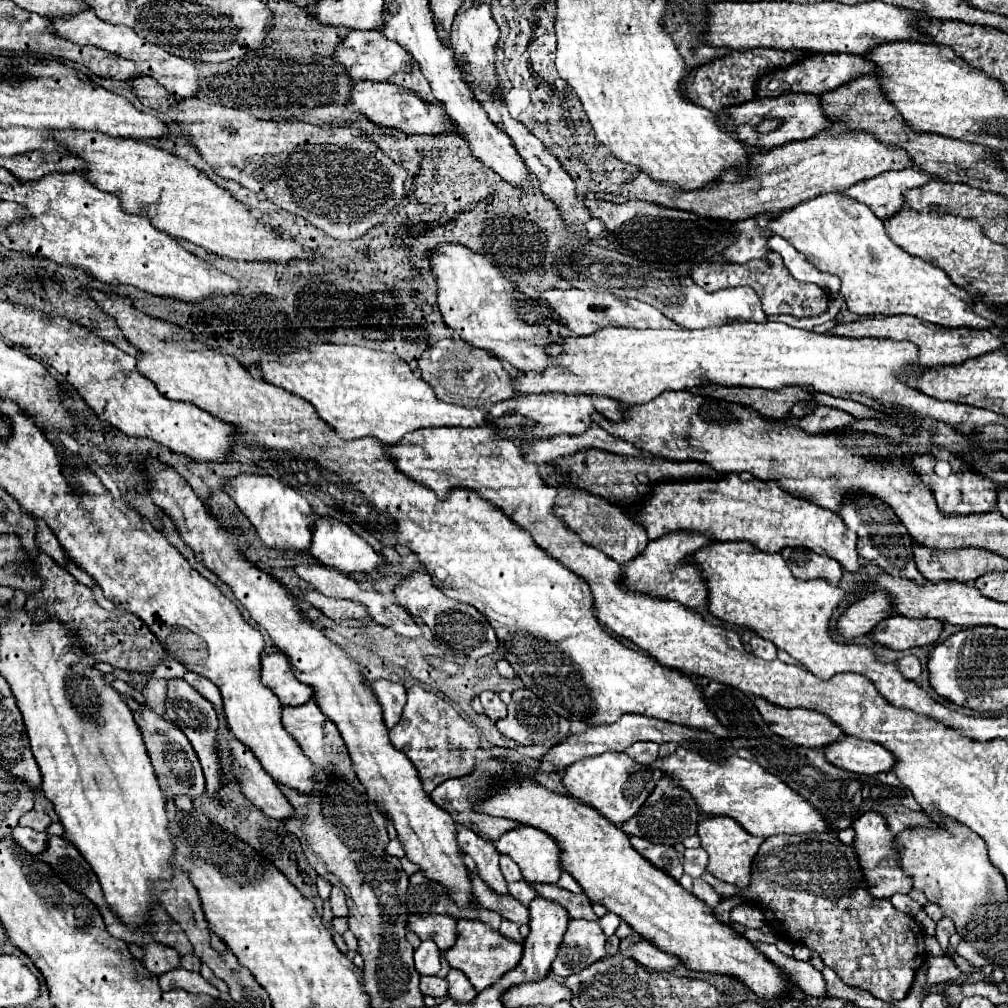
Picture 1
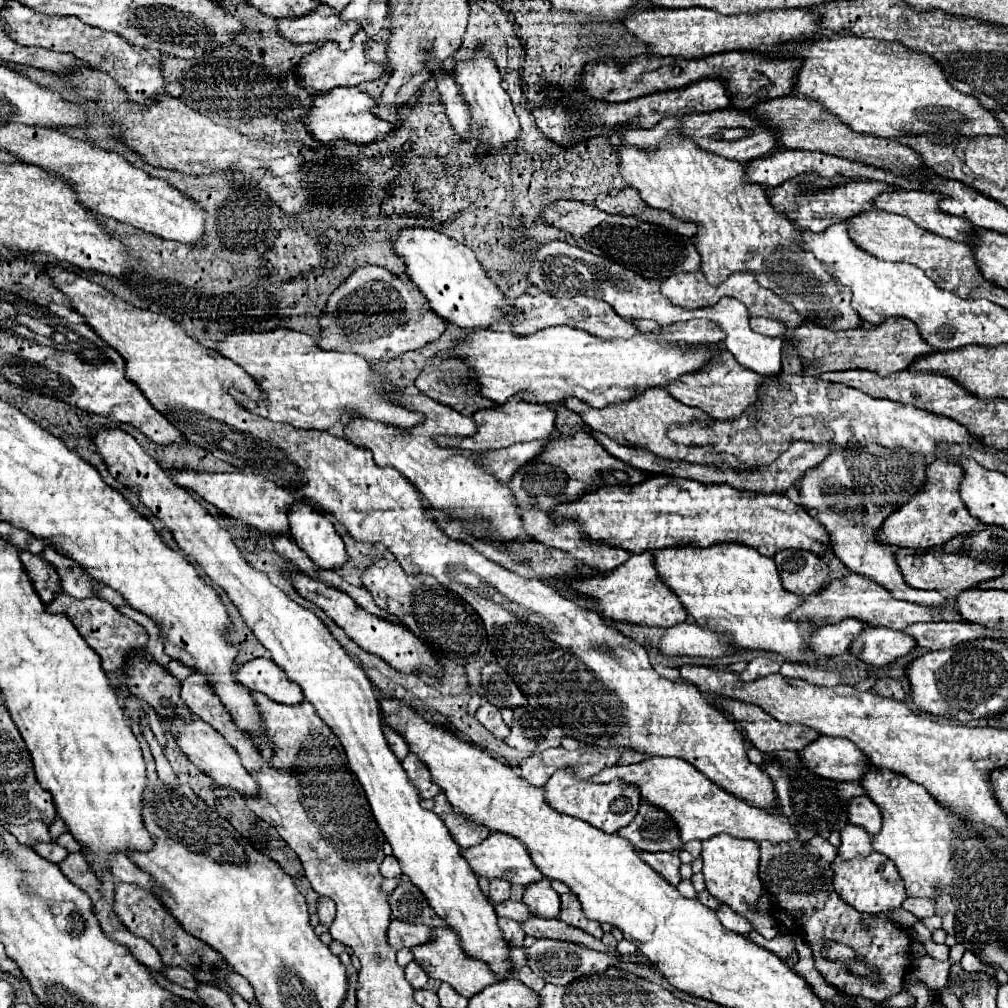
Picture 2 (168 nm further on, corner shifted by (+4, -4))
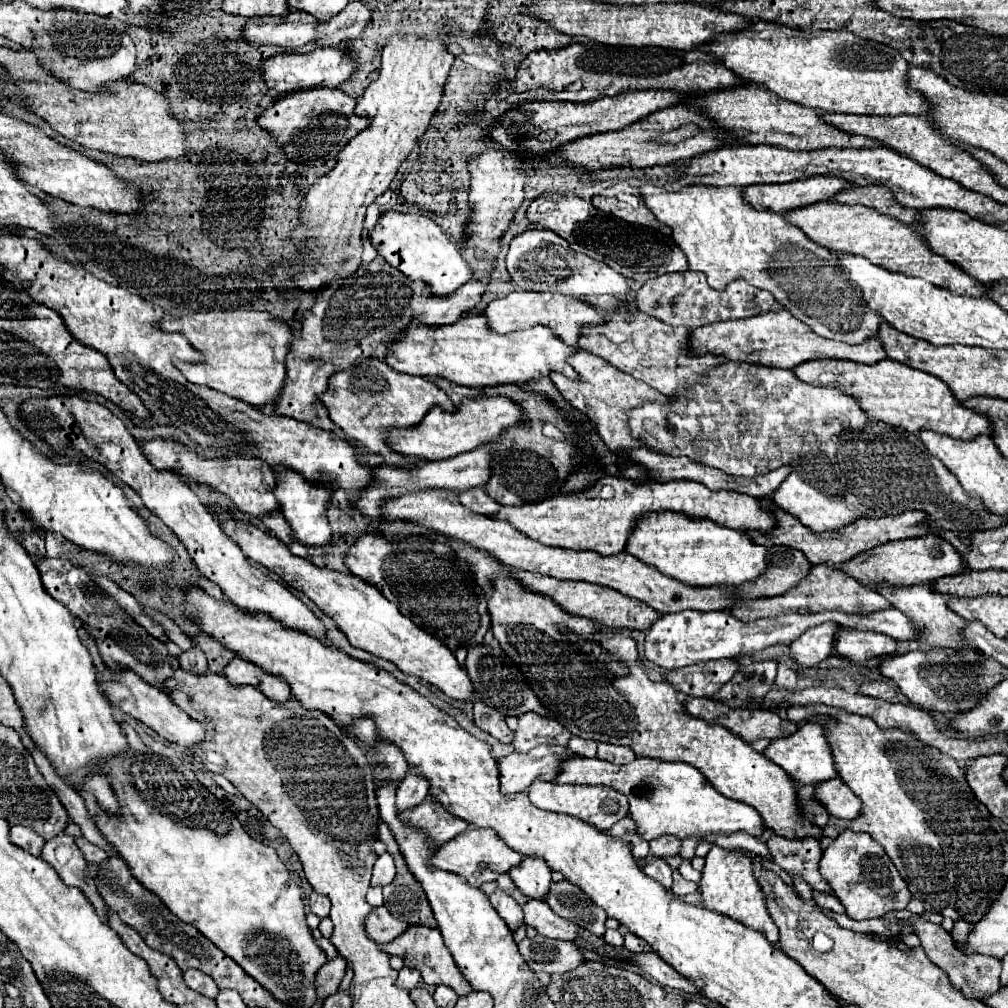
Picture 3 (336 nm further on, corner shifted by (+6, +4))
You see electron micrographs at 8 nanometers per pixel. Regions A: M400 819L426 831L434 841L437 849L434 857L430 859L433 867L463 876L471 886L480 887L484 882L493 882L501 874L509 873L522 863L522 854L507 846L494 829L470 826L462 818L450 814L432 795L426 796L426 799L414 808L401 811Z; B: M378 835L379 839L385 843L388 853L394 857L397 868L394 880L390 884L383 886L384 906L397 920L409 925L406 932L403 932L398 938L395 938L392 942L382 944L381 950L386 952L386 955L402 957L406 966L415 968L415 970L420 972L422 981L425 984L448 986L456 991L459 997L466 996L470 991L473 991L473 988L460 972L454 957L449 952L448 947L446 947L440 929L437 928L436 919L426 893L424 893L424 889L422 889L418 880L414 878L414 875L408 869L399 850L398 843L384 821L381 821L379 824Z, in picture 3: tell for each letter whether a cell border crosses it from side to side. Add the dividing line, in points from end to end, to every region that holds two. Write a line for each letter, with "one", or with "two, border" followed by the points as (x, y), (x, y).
A: two, border (470, 826), (453, 837), (437, 847)
B: two, border (409, 925), (421, 924), (436, 927)

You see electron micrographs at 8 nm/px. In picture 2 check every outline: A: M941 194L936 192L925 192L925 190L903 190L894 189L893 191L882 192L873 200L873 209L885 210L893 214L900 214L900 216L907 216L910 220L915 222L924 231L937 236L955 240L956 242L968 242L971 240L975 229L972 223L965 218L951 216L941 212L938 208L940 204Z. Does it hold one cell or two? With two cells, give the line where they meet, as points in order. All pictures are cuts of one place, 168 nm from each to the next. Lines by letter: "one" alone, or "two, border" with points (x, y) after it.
A: one

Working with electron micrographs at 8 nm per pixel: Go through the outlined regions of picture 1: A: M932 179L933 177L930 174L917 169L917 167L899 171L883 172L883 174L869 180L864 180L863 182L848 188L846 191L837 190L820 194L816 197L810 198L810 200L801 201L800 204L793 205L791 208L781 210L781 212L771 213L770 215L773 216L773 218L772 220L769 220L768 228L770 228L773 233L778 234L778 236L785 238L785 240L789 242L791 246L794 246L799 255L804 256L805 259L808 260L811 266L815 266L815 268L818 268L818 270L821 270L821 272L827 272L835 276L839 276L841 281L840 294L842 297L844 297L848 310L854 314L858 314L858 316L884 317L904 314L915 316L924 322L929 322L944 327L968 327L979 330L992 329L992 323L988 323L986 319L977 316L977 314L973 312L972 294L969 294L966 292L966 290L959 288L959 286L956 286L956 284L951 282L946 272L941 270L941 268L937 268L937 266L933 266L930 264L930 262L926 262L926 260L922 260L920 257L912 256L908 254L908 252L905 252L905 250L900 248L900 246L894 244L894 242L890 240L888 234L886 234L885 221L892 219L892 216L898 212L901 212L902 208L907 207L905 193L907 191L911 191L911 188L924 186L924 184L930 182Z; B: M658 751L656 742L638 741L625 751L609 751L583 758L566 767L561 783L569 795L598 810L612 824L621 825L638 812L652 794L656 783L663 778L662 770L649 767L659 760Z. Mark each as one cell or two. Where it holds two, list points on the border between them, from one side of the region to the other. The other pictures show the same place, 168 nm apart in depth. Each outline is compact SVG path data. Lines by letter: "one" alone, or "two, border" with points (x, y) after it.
A: two, border (844, 192), (865, 203), (884, 221)
B: two, border (624, 751), (640, 763), (648, 765)

